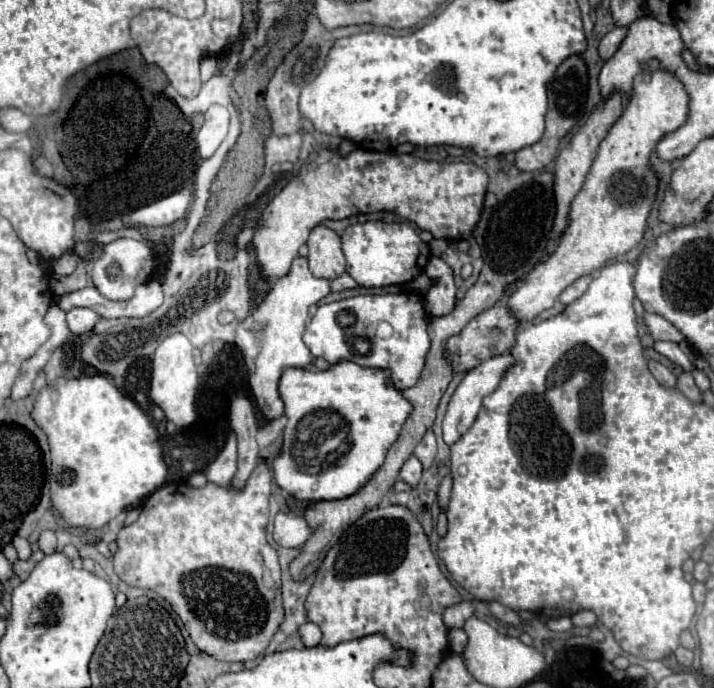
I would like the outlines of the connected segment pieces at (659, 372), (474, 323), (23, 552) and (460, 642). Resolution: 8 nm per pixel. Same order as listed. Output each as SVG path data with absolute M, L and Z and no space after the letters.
M650 359L650 361L648 361L648 369L650 369L650 373L652 373L664 387L676 387L676 377L674 377L672 371L666 369L662 363Z
M498 303L492 309L474 317L458 335L454 335L446 341L446 361L452 365L454 373L470 371L476 365L480 365L482 361L510 351L516 341L516 331L518 331L518 321L512 317L512 313L508 311L506 305Z
M14 537L12 539L12 545L16 547L16 551L18 551L18 557L20 559L28 559L30 557L30 553L32 553L32 549L30 549L30 543L28 543L28 539L24 539L24 537Z
M450 629L448 639L450 639L450 649L454 653L462 653L464 647L466 647L466 643L468 643L468 637L466 637L466 633L462 629Z

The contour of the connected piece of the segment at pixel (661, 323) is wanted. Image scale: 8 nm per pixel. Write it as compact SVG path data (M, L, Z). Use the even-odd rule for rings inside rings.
M644 313L644 325L648 327L648 331L650 331L654 341L674 341L674 343L682 343L684 341L684 335L680 331L676 331L676 327L670 325L660 315Z

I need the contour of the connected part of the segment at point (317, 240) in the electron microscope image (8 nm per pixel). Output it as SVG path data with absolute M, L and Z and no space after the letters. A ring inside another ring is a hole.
M316 225L308 237L308 263L316 277L334 279L346 271L340 235L324 225Z

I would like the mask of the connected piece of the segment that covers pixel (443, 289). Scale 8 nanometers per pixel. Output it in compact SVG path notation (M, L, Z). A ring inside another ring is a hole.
M428 261L426 265L428 277L434 281L434 285L426 293L426 311L432 317L448 315L456 305L456 283L454 283L454 271L444 261Z

